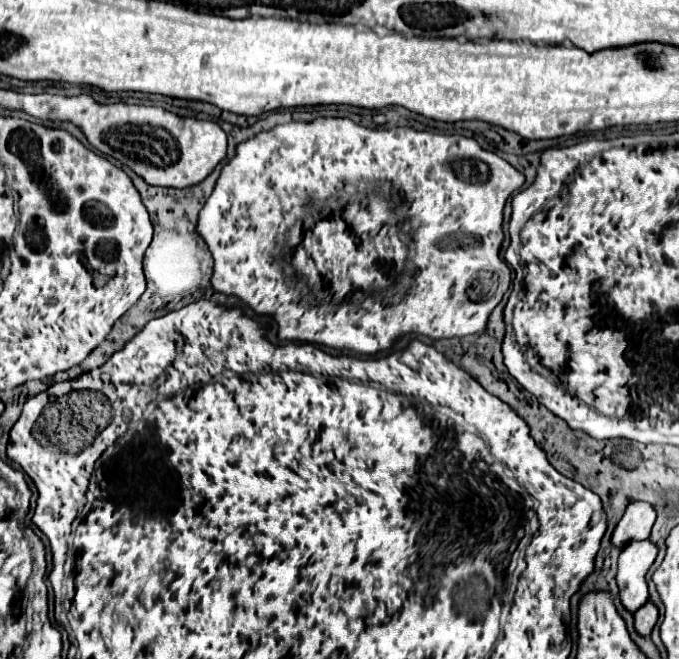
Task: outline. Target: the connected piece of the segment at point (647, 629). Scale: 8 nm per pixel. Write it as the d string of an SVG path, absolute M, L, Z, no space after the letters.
M649 600L645 602L637 612L635 612L635 630L643 636L649 636L651 634L651 628L655 626L657 622L657 616L659 616L659 610L657 606Z

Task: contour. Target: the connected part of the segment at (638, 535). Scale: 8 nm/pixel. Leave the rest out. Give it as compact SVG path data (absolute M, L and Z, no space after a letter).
M629 502L625 514L617 522L613 530L611 542L619 548L627 546L633 540L649 538L651 526L655 522L655 508L647 502Z

